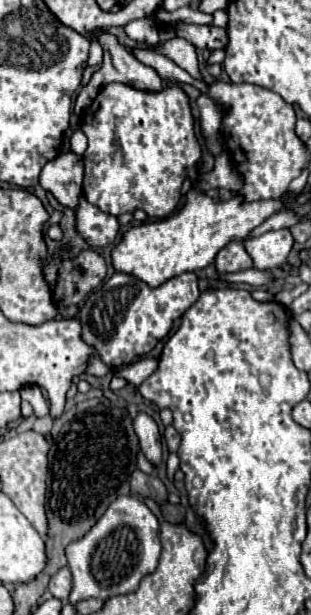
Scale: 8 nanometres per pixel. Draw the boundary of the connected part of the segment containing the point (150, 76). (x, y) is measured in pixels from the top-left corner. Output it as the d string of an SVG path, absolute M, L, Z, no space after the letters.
M94 29L94 35L98 37L98 41L100 41L100 45L102 45L102 49L104 49L104 61L102 61L102 67L100 67L98 71L94 71L92 79L82 87L82 91L80 91L78 97L76 97L74 111L76 111L78 115L82 115L84 109L90 107L90 103L92 103L94 97L96 97L96 93L98 93L104 85L114 83L114 81L116 81L116 83L126 83L126 85L130 85L130 87L134 87L134 89L148 89L148 91L160 91L160 89L162 89L164 83L162 83L162 79L158 77L158 73L156 73L152 67L140 63L140 61L118 41L118 37L116 37L114 33L108 33L106 29Z

